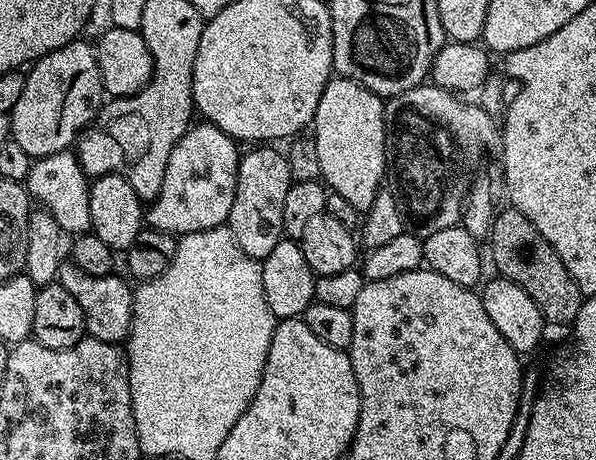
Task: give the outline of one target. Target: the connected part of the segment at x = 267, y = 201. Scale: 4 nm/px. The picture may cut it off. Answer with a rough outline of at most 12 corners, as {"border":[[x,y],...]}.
{"border":[[241,157],[226,223],[242,252],[270,256],[285,237],[287,157]]}

